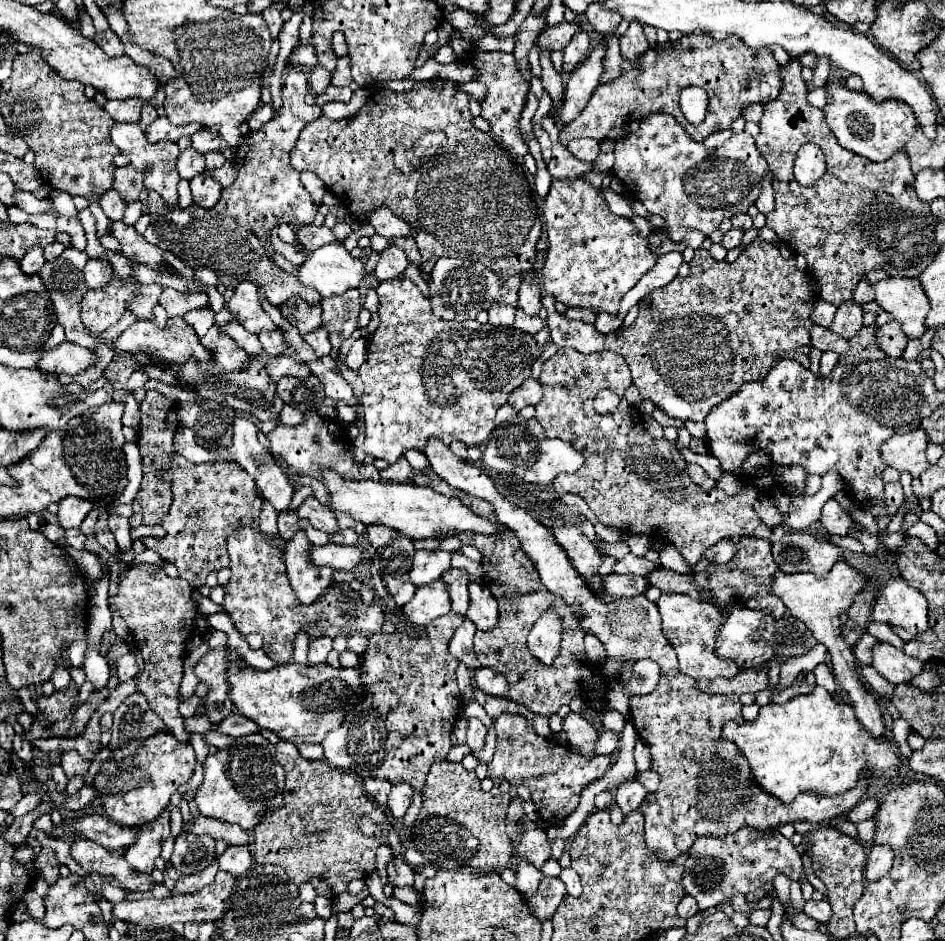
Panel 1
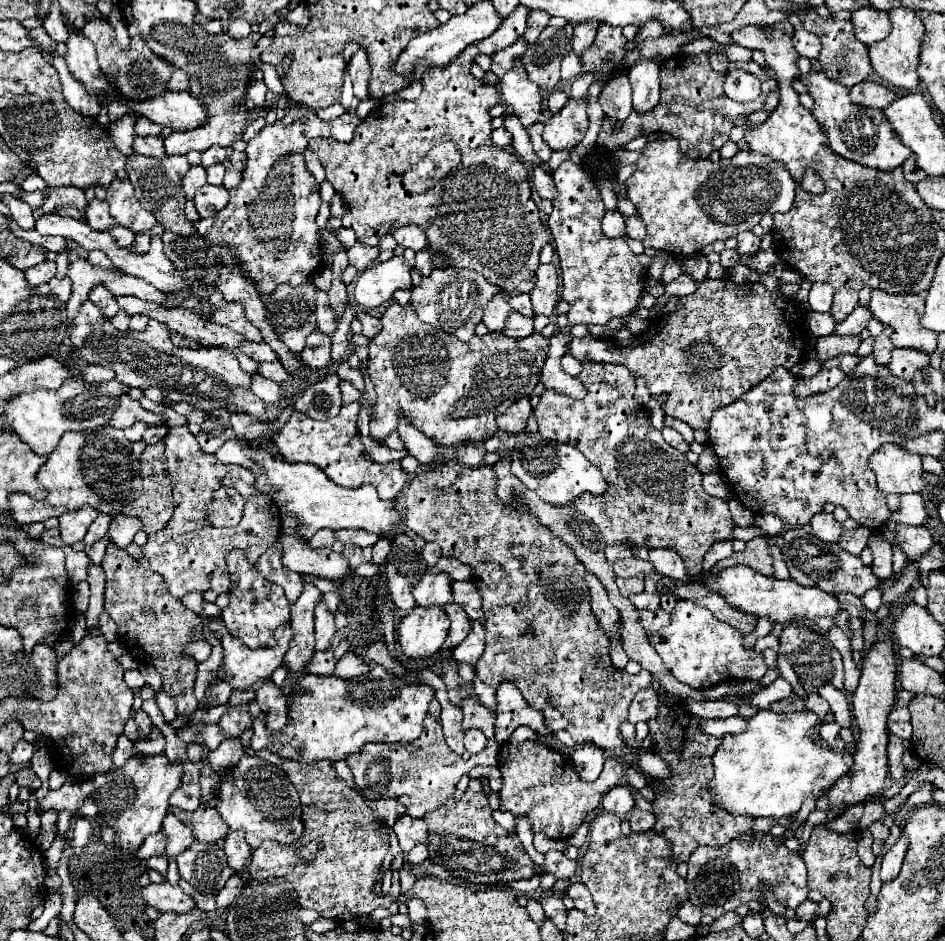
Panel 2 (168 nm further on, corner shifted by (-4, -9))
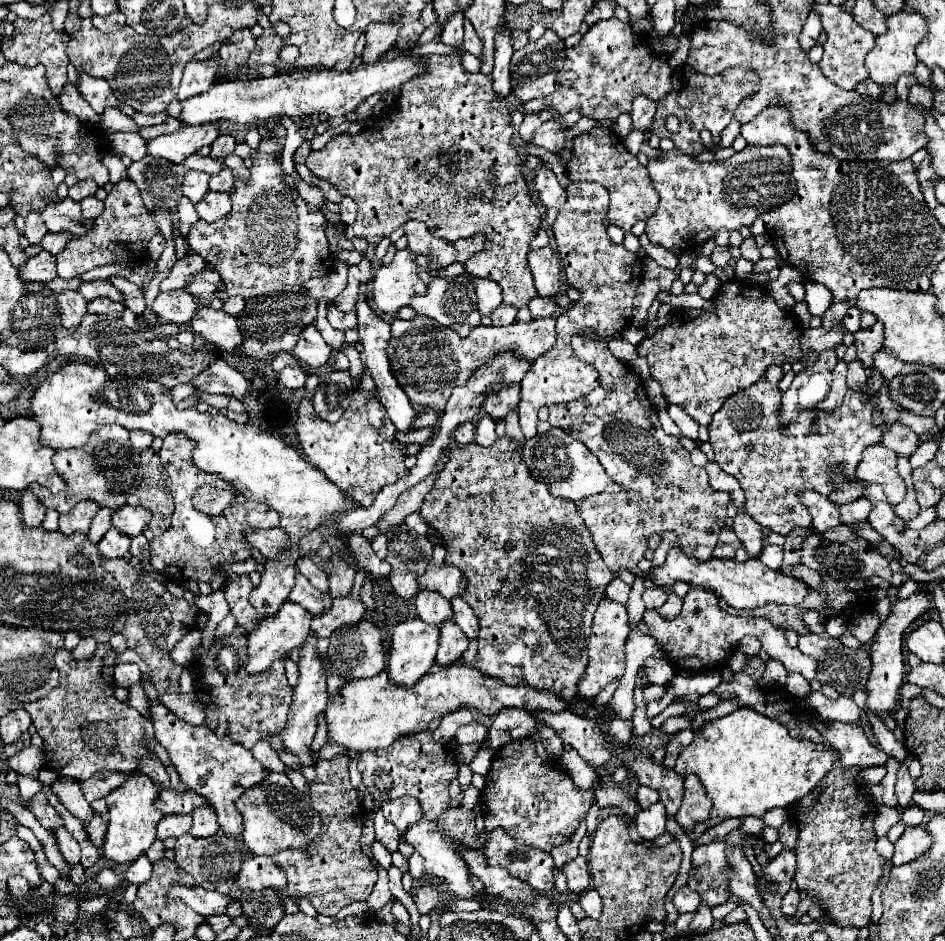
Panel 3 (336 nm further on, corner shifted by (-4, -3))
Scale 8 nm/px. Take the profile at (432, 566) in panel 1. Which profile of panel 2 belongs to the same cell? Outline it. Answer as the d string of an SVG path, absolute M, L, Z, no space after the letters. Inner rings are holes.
M428 570L420 578L420 582L414 586L412 596L418 606L428 606L428 604L444 606L444 604L452 602L452 580L450 580L448 572Z

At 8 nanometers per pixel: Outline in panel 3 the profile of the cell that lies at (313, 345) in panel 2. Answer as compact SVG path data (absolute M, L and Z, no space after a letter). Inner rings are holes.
M310 324L310 326L306 326L306 328L302 330L302 334L300 334L300 338L298 338L298 344L294 346L292 354L294 354L294 358L296 358L300 364L304 364L304 366L308 366L308 368L320 368L320 366L324 366L324 364L328 362L332 350L330 350L330 346L324 342L324 338L322 338L322 334L316 330L316 326Z

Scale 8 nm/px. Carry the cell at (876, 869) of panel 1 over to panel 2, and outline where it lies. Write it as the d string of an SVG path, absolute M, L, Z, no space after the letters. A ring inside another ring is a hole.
M900 836L900 840L884 854L882 870L880 870L882 882L890 882L890 880L894 880L898 876L906 848L908 848L908 840L904 840L904 836Z

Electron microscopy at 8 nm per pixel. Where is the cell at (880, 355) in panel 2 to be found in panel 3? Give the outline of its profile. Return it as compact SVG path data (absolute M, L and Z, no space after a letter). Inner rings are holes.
M876 322L872 328L868 330L858 330L854 332L854 346L858 350L858 360L870 368L872 366L872 358L876 354L876 350L880 350L880 342L882 342L882 326L880 322Z

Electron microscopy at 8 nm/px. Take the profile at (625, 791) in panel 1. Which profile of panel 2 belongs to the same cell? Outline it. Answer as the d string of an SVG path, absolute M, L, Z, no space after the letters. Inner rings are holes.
M632 810L630 814L630 828L632 832L648 832L652 830L652 824L656 822L652 812L644 812L644 810Z

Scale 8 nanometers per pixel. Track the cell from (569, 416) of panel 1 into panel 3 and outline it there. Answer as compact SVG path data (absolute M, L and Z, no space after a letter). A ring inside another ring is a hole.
M576 336L576 338L572 338L572 348L580 360L590 362L600 372L602 382L596 390L588 392L586 396L574 400L574 402L550 406L548 422L550 422L550 426L562 428L574 440L582 442L592 454L598 456L600 464L610 474L610 478L616 480L620 486L624 486L620 494L586 498L584 502L580 502L580 508L578 508L606 566L612 572L620 572L620 570L632 572L638 566L638 562L644 558L644 552L648 550L648 538L654 532L662 534L666 530L672 530L678 534L678 542L680 542L680 548L684 550L684 554L698 558L698 560L712 558L714 546L718 542L718 532L722 530L722 526L726 522L726 504L730 500L730 494L712 490L708 484L706 470L694 466L690 460L690 452L684 450L680 440L662 430L656 408L648 400L646 390L642 386L642 378L638 374L634 374L624 362L620 362L608 350L606 340L590 340L590 338L582 340L582 336Z

